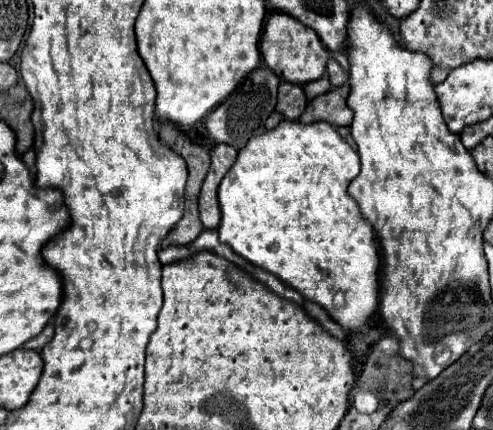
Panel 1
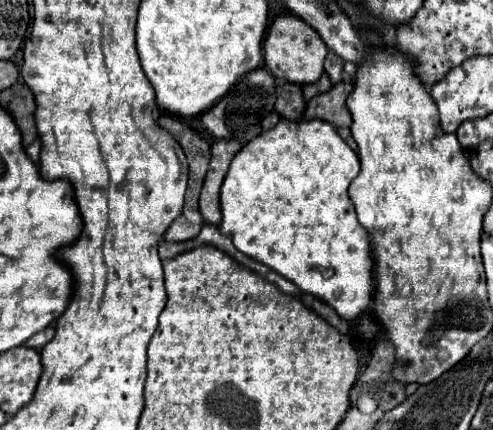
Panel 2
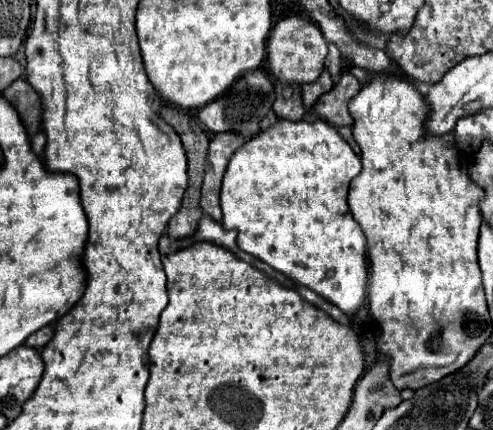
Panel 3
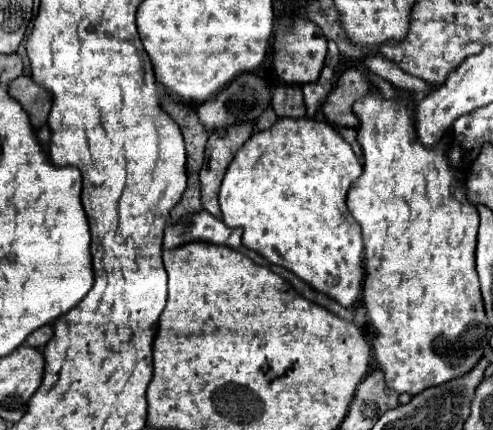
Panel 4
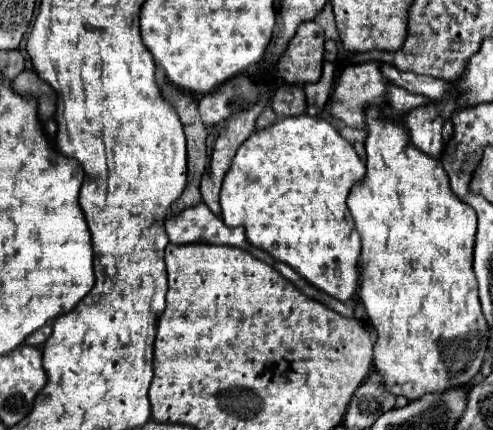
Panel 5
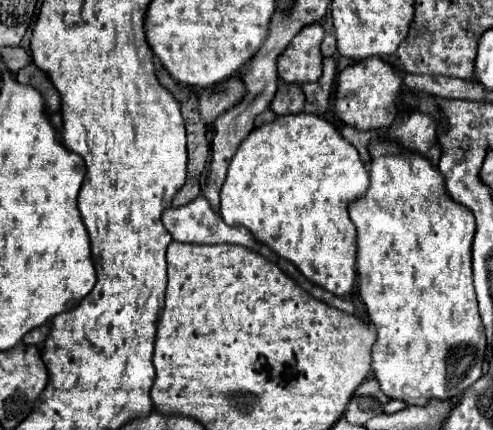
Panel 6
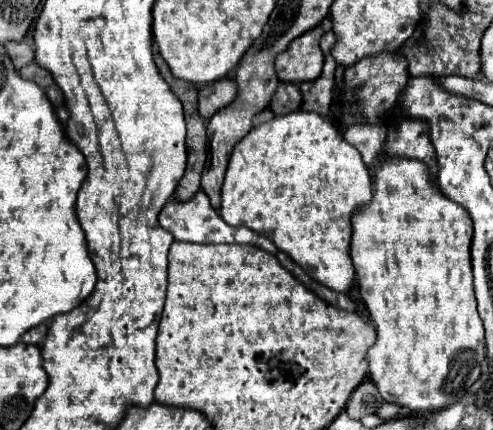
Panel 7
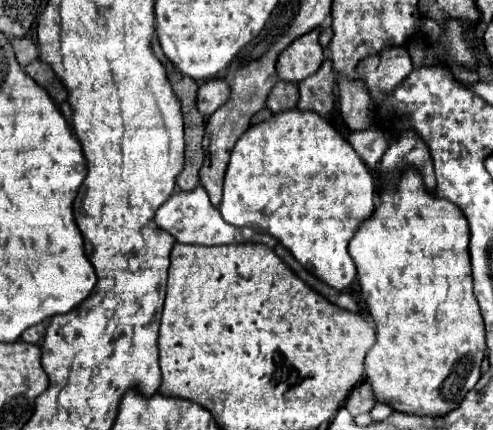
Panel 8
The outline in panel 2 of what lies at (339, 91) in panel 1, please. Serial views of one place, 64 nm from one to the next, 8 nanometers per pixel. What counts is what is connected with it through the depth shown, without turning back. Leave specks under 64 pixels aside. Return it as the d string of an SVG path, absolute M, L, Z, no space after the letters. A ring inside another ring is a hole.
M342 80L338 84L334 84L328 92L312 98L306 106L304 118L312 120L312 118L320 118L324 122L330 122L332 126L340 128L340 126L350 126L352 124L352 116L346 108L346 98L348 94L354 90L354 82L352 80Z

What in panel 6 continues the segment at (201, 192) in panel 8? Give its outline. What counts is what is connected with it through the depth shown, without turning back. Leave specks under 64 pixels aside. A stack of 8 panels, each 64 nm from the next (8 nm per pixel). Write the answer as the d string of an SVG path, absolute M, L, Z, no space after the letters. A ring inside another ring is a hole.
M198 196L196 200L192 200L190 204L184 204L180 208L166 208L162 212L162 224L164 228L172 234L172 238L176 242L200 242L200 244L240 244L240 246L246 246L246 248L252 248L256 252L262 252L262 256L268 256L270 260L278 260L278 256L262 242L258 242L248 228L244 226L228 226L224 224L222 216L216 214L208 200L204 196Z

